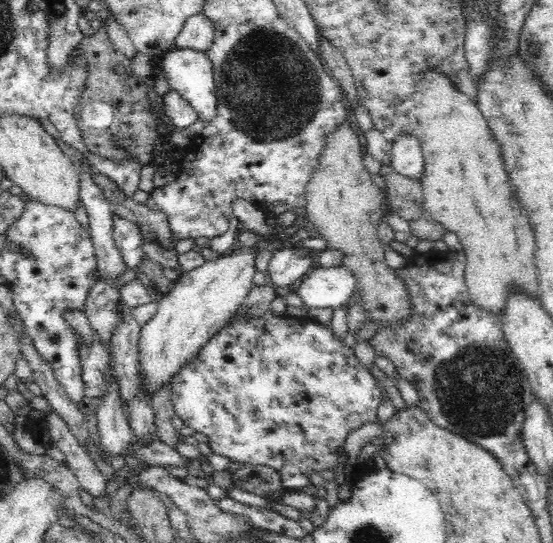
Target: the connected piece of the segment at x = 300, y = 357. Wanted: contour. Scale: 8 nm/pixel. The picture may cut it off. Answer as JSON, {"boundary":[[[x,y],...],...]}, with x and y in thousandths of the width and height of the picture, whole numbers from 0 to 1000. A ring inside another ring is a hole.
{"boundary":[[[490,571],[481,573],[476,584],[416,591],[389,621],[383,621],[351,661],[336,665],[336,672],[309,698],[311,740],[316,764],[327,768],[335,783],[347,786],[358,797],[376,805],[374,818],[383,834],[414,842],[418,849],[430,849],[441,856],[485,856],[497,864],[508,878],[510,902],[544,902],[561,893],[561,873],[579,871],[588,864],[604,866],[611,855],[613,829],[620,827],[622,810],[635,794],[649,788],[656,779],[678,777],[684,768],[680,755],[693,738],[691,709],[669,687],[662,672],[649,667],[637,641],[622,635],[620,626],[608,626],[597,602],[586,600],[568,587],[539,587],[517,578],[503,580]]]}

